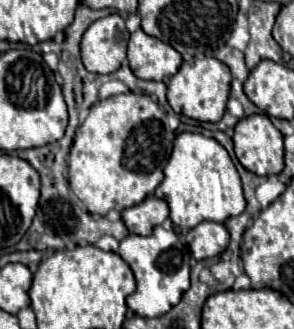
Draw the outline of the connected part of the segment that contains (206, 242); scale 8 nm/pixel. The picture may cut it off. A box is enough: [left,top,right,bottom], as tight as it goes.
[187,221,229,259]

